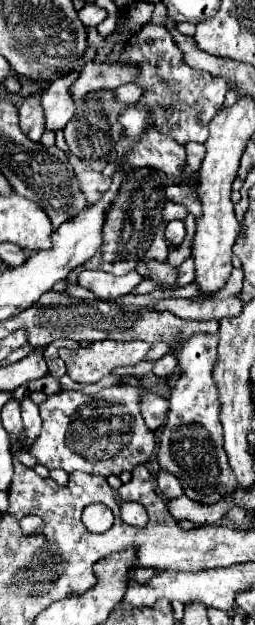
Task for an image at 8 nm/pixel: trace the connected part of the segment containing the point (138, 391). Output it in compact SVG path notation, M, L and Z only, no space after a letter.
M159 382L151 390L139 386L111 386L95 396L83 392L57 392L39 404L43 420L41 434L27 448L45 468L61 468L67 474L79 470L107 478L111 474L119 476L125 470L133 470L135 464L147 462L155 448L153 430L145 426L139 410L145 394L167 398L171 386L169 382Z

